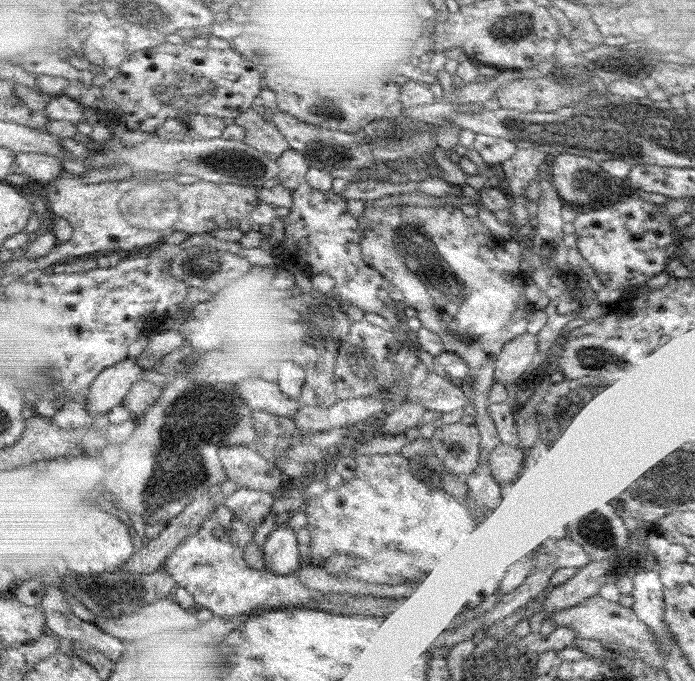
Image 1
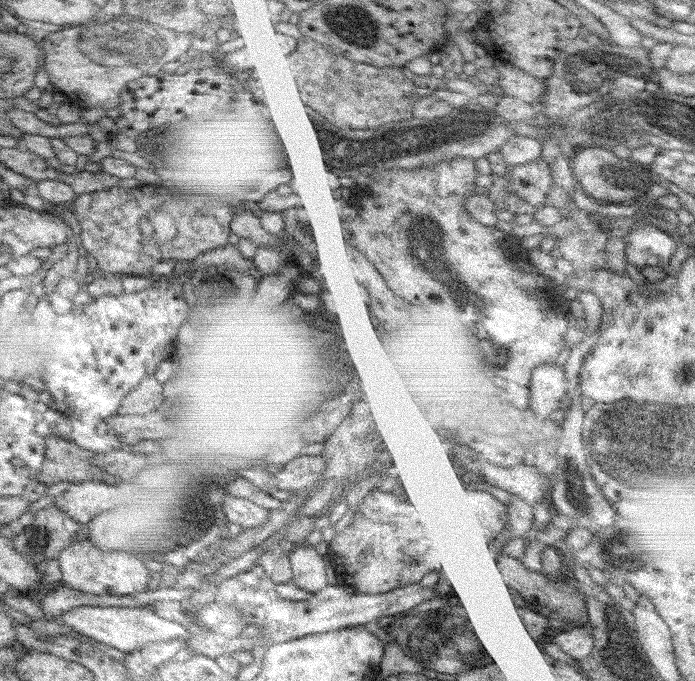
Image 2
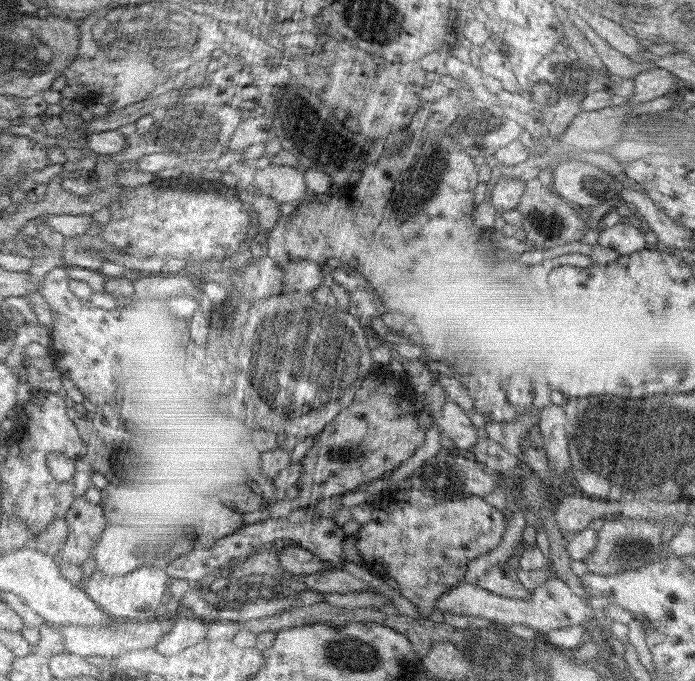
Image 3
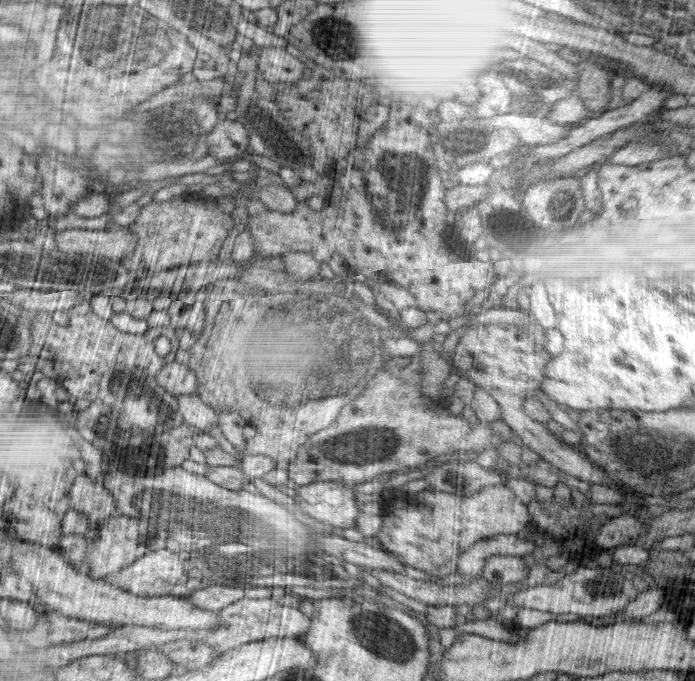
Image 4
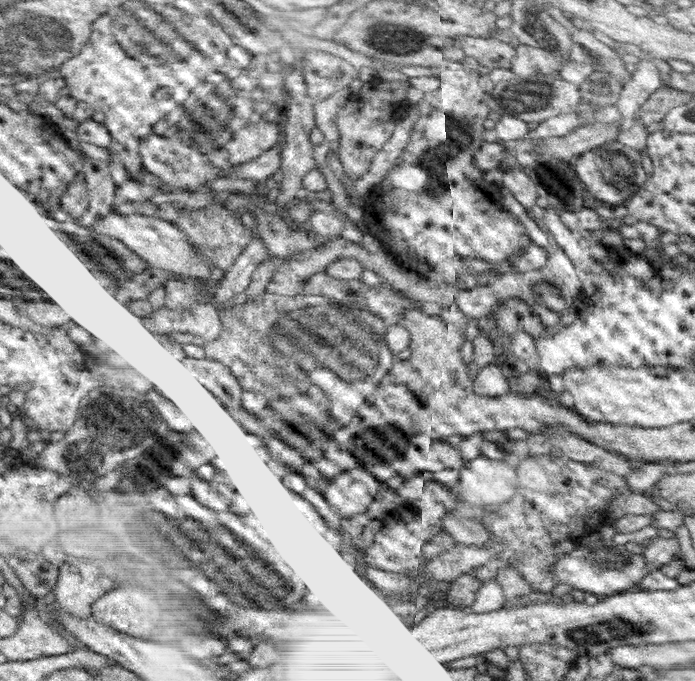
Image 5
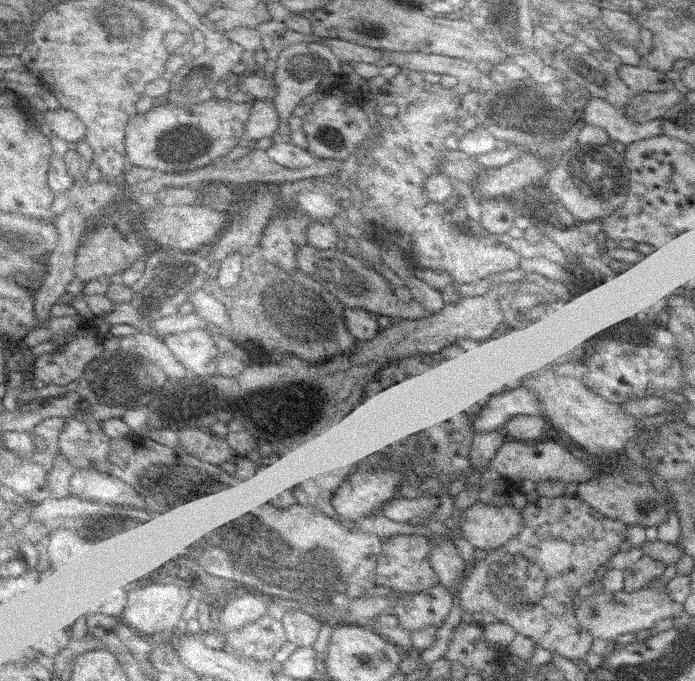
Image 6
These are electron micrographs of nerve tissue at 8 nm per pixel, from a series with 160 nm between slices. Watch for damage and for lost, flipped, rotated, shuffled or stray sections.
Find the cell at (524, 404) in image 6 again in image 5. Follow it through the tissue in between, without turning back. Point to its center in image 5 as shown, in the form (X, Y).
(640, 308)

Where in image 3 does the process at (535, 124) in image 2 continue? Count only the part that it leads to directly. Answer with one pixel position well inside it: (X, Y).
(672, 133)

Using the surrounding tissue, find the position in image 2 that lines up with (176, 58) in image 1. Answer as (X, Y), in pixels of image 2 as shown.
(157, 80)

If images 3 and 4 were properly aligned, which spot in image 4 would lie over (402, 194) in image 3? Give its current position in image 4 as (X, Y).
(380, 202)

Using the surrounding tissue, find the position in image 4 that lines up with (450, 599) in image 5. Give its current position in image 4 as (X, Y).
(474, 626)

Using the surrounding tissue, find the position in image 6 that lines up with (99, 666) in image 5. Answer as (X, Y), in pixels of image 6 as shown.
(125, 654)

